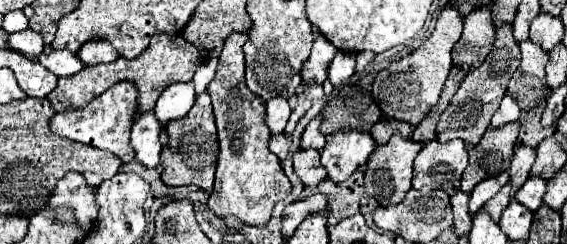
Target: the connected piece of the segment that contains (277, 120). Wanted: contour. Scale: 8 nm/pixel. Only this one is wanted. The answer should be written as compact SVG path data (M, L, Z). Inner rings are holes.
M273 98L265 106L267 106L267 118L265 118L265 122L267 122L269 130L273 134L281 134L285 130L285 126L287 126L289 116L291 116L289 104L283 98Z

